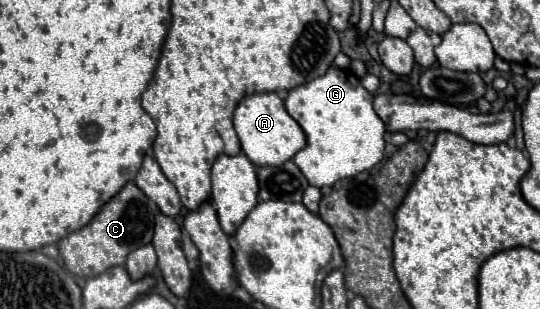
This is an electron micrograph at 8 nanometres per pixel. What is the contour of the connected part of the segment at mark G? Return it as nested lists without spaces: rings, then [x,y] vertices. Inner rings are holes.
[[[332,65],[324,75],[290,89],[284,105],[306,135],[306,147],[294,155],[294,163],[310,185],[326,187],[338,179],[354,177],[384,157],[386,127],[372,109],[372,95],[352,71]]]

